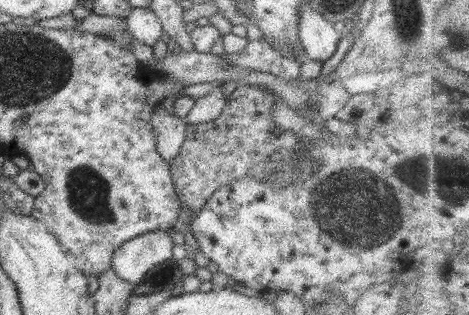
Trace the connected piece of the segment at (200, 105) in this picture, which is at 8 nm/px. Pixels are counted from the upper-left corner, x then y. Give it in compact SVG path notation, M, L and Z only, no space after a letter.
M220 84L213 85L209 93L195 99L191 110L181 118L183 123L187 124L188 129L197 129L204 123L209 123L209 120L217 118L223 110L224 98Z

